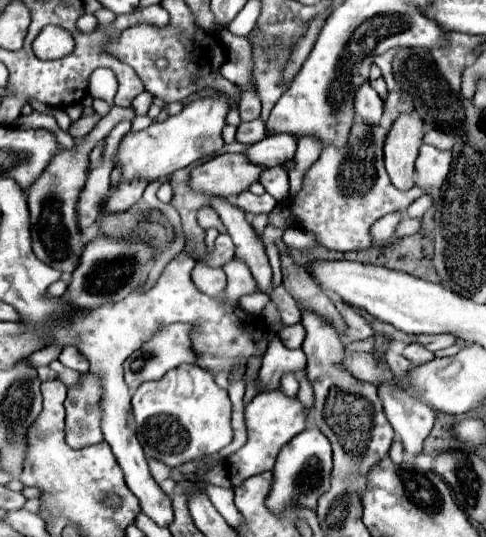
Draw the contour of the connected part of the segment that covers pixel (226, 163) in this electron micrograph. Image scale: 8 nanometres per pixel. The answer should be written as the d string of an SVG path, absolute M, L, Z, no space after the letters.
M222 154L196 166L188 178L188 186L194 192L228 198L248 190L260 178L262 170L244 162L242 154Z

